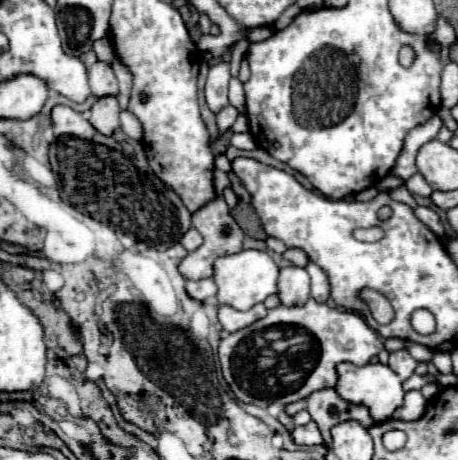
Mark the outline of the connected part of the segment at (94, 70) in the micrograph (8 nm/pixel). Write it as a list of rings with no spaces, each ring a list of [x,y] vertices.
[[[94,62],[94,66],[88,70],[88,78],[90,78],[90,88],[94,96],[118,94],[118,80],[108,62]]]

